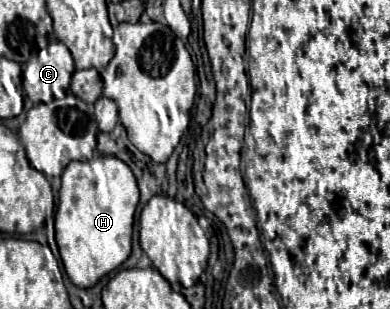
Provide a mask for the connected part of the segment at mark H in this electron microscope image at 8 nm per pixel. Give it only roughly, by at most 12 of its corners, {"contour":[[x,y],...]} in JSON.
{"contour":[[117,157],[63,171],[55,237],[77,287],[131,255],[139,189]]}

